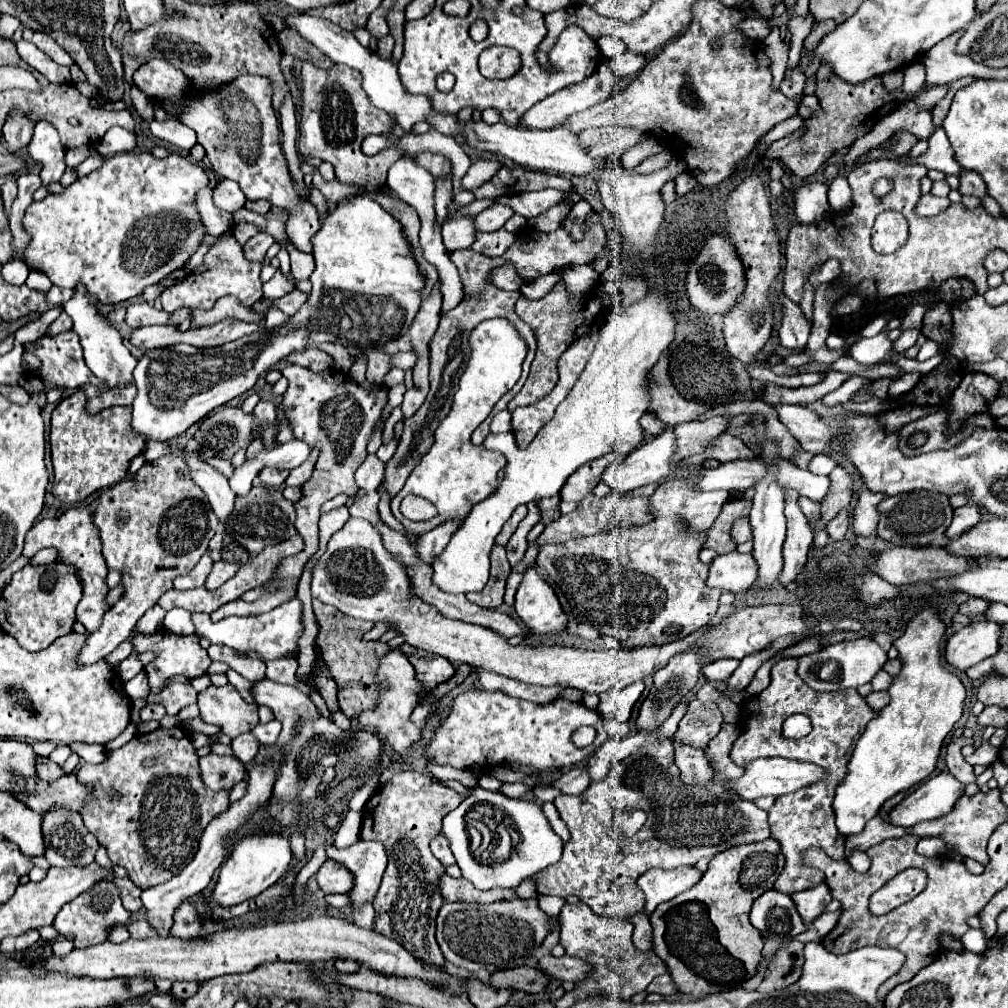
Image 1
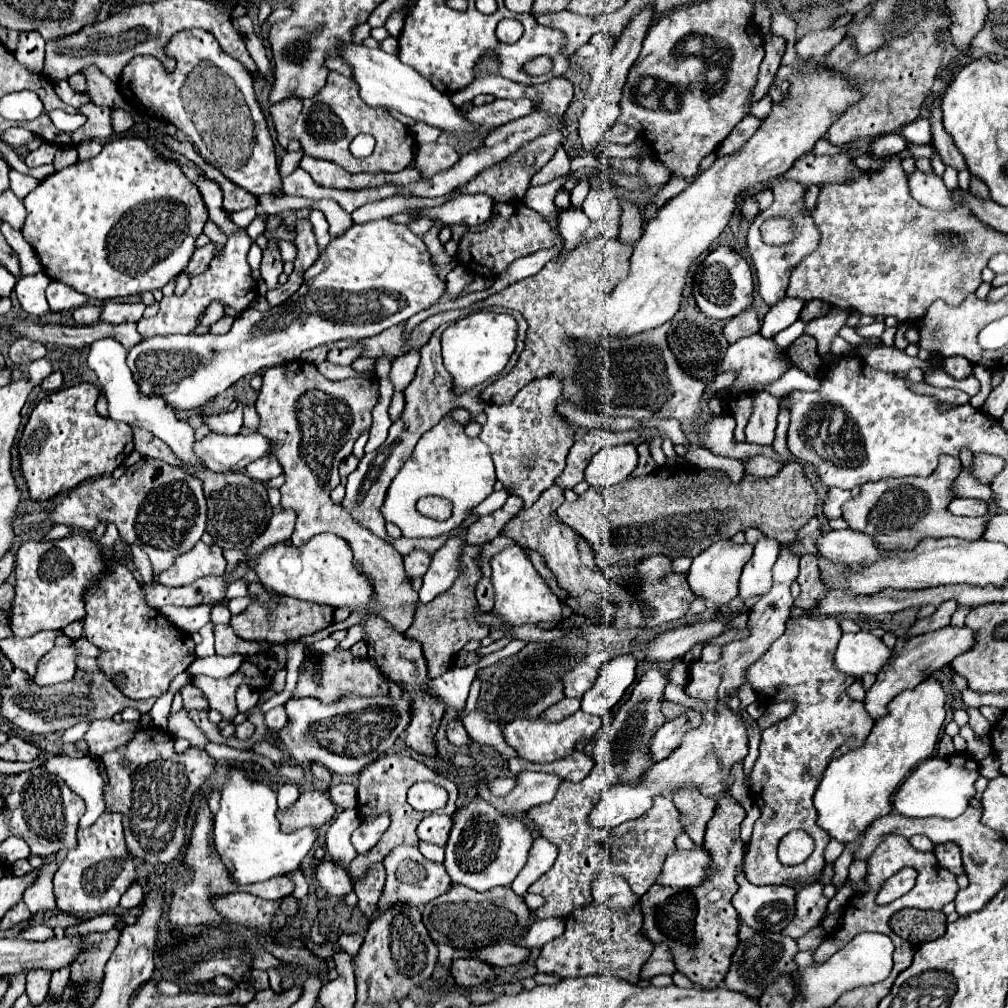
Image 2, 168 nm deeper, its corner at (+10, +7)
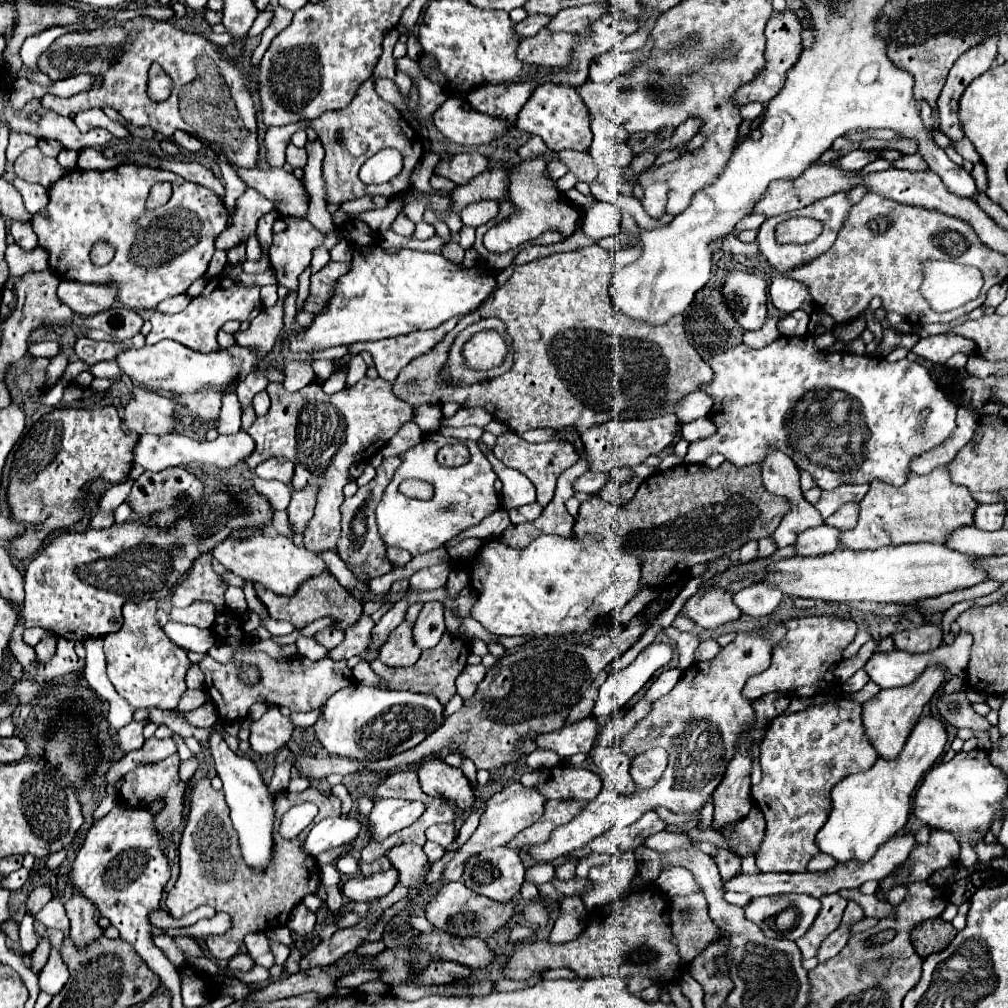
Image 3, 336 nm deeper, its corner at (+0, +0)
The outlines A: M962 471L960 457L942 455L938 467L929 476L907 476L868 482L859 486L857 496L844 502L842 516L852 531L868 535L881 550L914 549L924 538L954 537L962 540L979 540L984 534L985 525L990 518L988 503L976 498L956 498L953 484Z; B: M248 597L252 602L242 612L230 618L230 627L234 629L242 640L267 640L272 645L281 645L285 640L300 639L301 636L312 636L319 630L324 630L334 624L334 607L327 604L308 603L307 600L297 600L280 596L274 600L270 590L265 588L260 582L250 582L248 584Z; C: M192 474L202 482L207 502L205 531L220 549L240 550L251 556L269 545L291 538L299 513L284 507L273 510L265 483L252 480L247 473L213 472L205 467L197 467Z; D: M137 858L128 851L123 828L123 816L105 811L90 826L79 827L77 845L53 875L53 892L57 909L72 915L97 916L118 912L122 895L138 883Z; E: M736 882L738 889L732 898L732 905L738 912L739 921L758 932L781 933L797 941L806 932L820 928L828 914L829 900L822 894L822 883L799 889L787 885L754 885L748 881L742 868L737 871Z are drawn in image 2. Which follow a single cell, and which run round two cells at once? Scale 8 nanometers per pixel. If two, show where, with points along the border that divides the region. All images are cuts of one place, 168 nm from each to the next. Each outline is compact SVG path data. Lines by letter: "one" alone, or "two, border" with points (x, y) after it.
A: two, border (955, 497), (948, 505), (948, 509), (952, 513), (965, 516), (987, 515)
B: one
C: two, border (274, 510), (263, 530), (246, 548), (246, 553)
D: one
E: two, border (797, 889), (794, 916), (781, 932)

